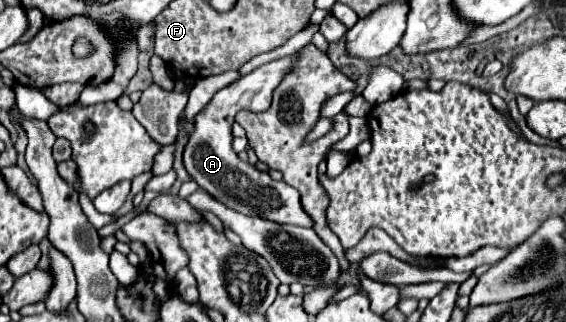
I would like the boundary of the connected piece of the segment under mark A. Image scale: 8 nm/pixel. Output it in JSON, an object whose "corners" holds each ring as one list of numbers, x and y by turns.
{"corners":[[294,55,284,57,272,63,266,63,248,75,236,79,228,87,220,89,214,93,210,103,194,117,194,131,190,133,184,153,182,153,182,163,190,177,212,197,222,201,224,205,230,205,232,209,244,213,244,215,258,215,268,221,276,223,286,223,286,225,300,225,300,227,312,227,310,215,302,211,300,195,298,189,290,187,284,181,274,181,270,179,268,173,256,171,252,165,242,163,238,157,234,159,232,151,232,133,230,127,234,123,234,115,242,109,248,111,266,111,272,101,272,91,274,87,282,81,282,75,292,67]]}

